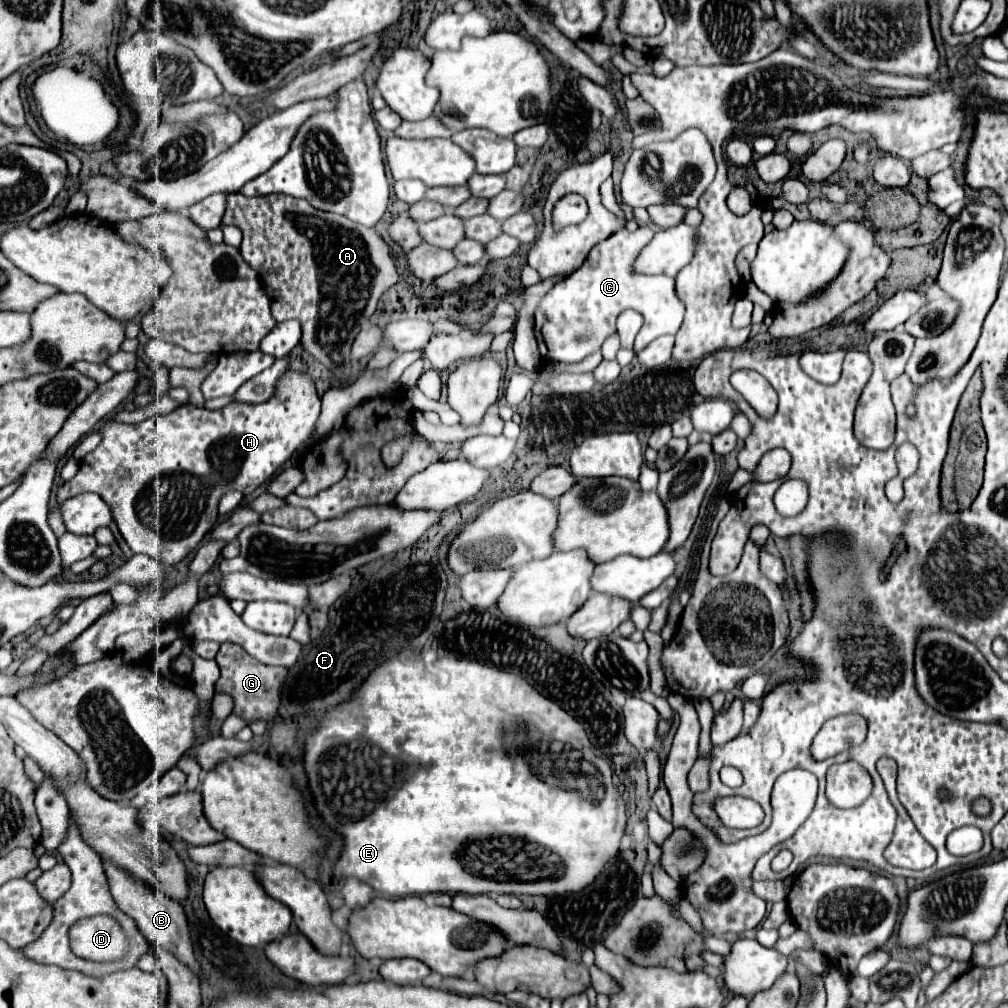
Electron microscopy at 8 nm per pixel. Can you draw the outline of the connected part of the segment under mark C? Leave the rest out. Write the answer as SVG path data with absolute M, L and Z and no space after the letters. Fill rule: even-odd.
M648 226L634 230L624 228L616 232L590 250L578 272L556 282L544 294L538 308L534 310L534 334L542 358L555 362L580 362L588 354L600 350L604 340L616 332L616 318L626 308L640 312L644 318L634 350L642 350L658 336L678 332L684 318L684 304L674 292L674 278L638 276L630 266L640 248L646 246L652 236L654 230Z

